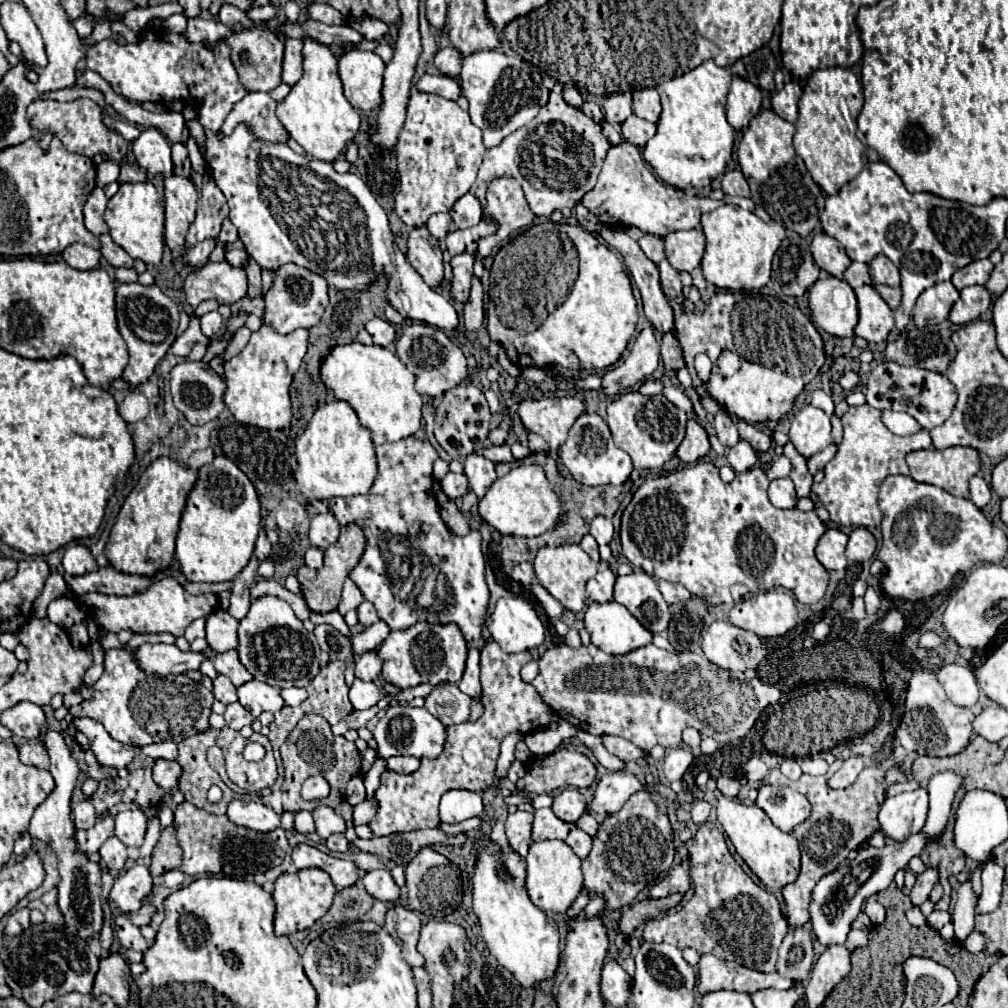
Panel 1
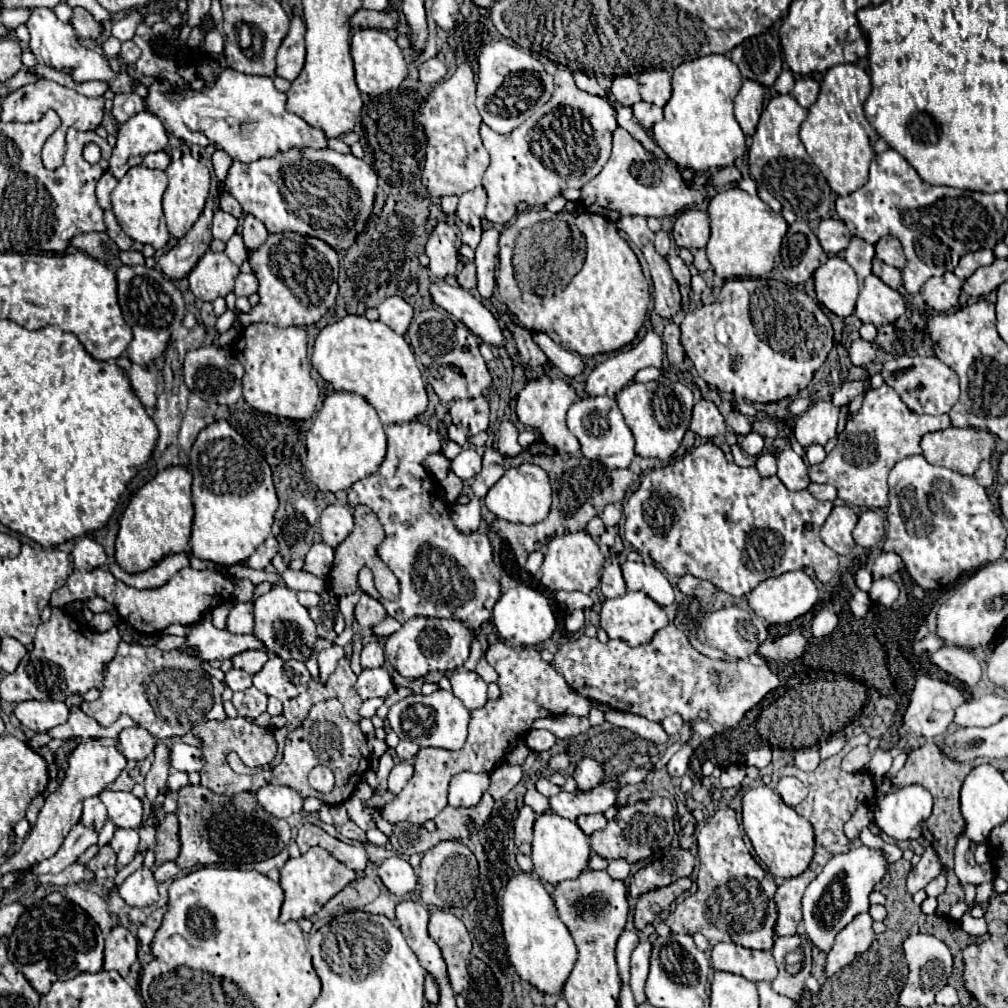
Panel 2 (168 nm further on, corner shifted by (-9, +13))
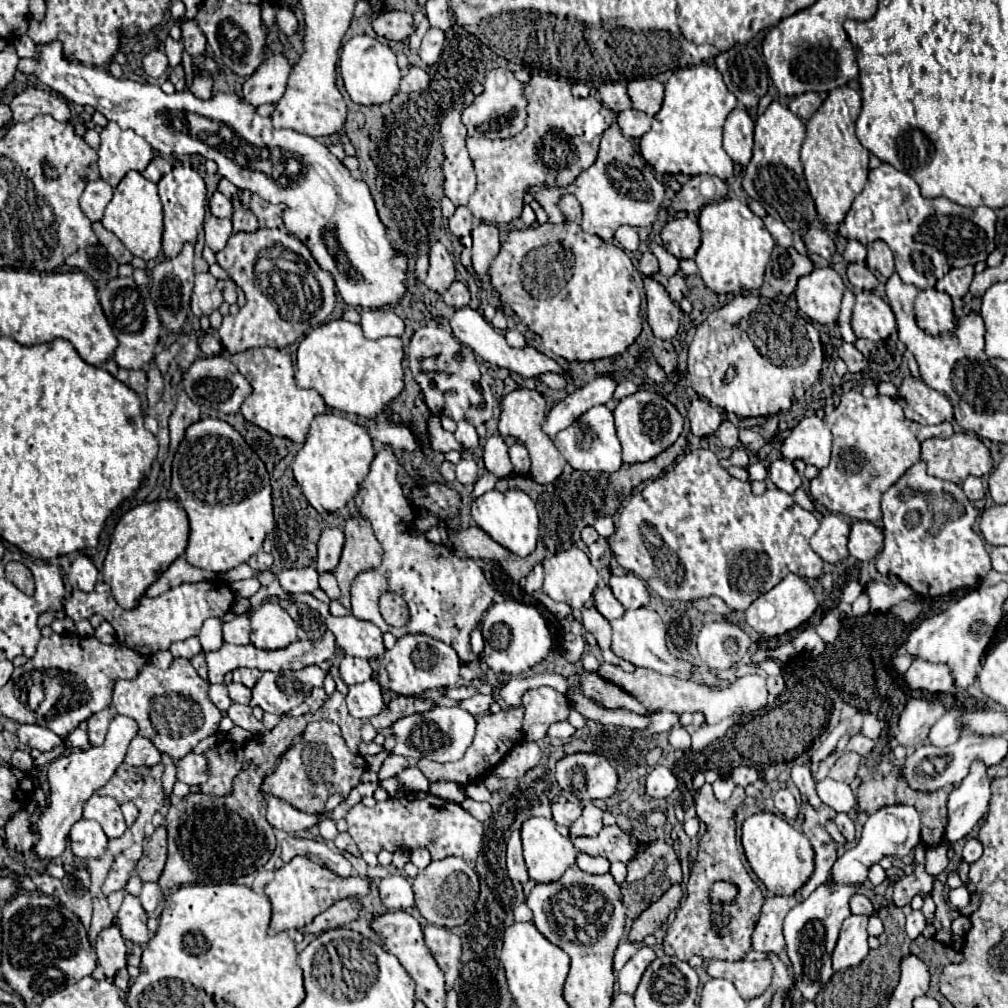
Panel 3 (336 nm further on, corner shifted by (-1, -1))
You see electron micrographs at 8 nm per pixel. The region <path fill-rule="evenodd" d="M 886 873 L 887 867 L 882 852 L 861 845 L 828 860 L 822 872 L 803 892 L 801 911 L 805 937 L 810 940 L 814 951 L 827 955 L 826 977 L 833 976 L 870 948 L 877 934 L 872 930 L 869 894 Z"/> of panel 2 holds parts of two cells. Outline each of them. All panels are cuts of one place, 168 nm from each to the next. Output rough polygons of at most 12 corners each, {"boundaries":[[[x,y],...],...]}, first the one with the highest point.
{"boundaries":[[[861,845],[828,860],[801,900],[805,937],[828,954],[887,873]],[[869,912],[839,932],[825,960],[833,976],[870,948]]]}

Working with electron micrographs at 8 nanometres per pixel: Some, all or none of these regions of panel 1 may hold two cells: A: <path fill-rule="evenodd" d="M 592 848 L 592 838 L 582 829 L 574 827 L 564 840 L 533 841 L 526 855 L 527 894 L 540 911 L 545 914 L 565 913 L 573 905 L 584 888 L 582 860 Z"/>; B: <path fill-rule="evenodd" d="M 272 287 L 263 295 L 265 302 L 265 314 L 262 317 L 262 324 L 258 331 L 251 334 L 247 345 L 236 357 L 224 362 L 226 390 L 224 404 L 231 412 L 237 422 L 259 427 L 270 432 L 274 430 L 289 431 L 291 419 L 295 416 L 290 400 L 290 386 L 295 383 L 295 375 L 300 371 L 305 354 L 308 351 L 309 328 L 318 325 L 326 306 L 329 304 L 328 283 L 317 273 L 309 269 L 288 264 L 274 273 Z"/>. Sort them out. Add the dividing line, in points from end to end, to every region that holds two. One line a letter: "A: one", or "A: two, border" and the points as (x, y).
A: two, border (564, 840), (572, 850), (582, 859)
B: two, border (262, 324), (271, 324), (283, 334), (295, 328), (308, 328)

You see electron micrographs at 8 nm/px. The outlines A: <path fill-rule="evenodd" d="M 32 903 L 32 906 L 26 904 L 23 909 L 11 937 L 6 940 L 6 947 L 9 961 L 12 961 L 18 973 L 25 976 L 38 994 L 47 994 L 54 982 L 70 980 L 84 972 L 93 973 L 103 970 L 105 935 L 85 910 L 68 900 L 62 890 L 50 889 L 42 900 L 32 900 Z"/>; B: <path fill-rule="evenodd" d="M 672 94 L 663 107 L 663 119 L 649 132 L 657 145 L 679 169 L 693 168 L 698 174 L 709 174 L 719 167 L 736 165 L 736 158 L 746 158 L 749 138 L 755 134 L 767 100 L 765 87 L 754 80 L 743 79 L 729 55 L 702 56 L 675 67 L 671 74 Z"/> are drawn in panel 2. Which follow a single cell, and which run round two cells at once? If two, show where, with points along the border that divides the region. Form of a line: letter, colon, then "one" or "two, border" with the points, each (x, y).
A: one
B: two, border (743, 79), (733, 98), (732, 108), (733, 115), (741, 131), (748, 139)

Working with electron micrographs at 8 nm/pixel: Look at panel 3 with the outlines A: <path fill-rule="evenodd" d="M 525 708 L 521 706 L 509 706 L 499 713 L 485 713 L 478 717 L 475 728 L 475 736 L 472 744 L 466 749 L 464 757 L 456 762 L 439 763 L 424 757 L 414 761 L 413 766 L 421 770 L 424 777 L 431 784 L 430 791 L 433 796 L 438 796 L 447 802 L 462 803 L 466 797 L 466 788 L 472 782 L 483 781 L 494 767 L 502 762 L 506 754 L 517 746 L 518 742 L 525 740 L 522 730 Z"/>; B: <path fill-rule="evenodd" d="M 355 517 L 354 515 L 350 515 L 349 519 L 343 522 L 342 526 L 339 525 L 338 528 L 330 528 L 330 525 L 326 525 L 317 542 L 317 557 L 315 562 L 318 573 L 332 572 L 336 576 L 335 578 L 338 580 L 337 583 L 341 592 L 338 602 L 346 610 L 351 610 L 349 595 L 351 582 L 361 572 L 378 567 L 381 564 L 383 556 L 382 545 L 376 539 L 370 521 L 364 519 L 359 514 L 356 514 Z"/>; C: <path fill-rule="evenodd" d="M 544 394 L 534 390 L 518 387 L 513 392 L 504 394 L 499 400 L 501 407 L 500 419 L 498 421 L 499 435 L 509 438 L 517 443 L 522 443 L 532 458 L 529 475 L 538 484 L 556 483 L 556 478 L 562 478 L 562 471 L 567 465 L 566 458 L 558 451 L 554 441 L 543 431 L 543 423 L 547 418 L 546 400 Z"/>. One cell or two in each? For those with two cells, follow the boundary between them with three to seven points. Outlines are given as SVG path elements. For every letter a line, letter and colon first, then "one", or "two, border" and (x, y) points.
A: two, border (431, 785), (435, 781), (454, 781), (465, 788)
B: two, border (342, 526), (344, 543), (333, 572)
C: one

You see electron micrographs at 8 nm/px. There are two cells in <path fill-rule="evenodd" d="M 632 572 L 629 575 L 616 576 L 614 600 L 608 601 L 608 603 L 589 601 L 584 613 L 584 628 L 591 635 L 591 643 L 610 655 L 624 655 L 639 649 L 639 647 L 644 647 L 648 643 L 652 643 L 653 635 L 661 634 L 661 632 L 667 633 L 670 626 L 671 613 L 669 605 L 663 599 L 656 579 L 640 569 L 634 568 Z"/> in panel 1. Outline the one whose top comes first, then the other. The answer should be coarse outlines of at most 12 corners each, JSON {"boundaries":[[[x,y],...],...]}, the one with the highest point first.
{"boundaries":[[[634,568],[616,576],[614,601],[653,635],[671,613],[656,579]],[[614,600],[589,601],[591,643],[624,655],[653,634]]]}

